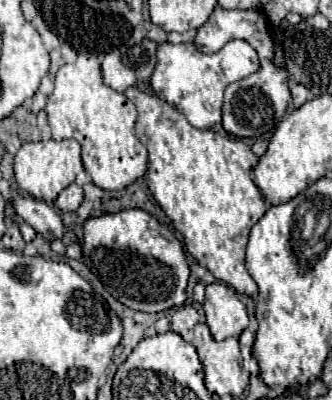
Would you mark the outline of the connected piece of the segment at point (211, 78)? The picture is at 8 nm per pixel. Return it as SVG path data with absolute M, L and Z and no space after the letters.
M231 39L219 53L205 55L195 49L193 43L169 43L157 45L157 65L151 75L151 87L155 93L185 113L187 121L197 129L211 129L221 123L223 91L229 83L241 81L259 69L259 57L247 41Z

